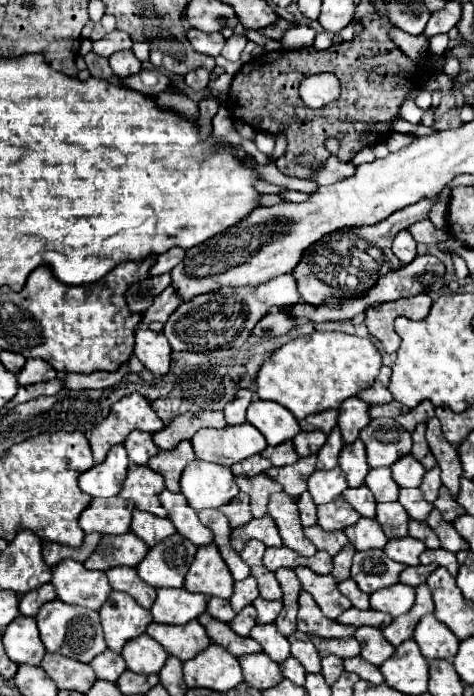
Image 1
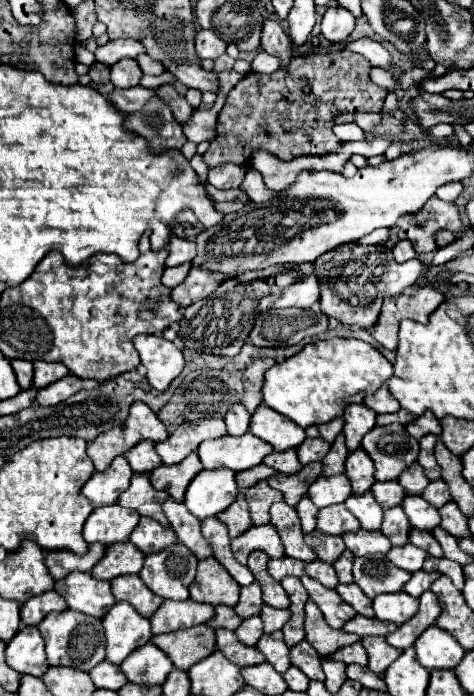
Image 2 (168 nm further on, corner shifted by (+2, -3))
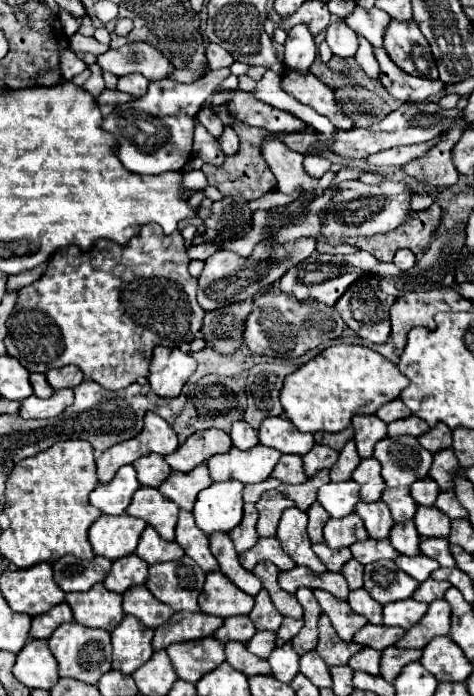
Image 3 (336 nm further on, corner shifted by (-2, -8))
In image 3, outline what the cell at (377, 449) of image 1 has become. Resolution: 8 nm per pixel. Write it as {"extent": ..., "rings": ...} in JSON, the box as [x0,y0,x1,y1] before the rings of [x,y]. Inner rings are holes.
{"extent":[373,437,431,487],"rings":[[[385,437],[375,443],[373,457],[383,465],[383,481],[387,487],[409,487],[413,481],[427,477],[431,453],[423,449],[417,437]]]}

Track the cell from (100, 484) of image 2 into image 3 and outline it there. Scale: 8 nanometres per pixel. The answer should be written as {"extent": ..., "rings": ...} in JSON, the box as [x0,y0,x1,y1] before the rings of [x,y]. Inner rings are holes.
{"extent":[89,465,139,515],"rings":[[[125,465],[115,473],[115,477],[109,483],[99,483],[89,493],[89,501],[93,507],[101,509],[101,513],[123,515],[137,487],[139,487],[139,481],[135,477],[135,467]]]}

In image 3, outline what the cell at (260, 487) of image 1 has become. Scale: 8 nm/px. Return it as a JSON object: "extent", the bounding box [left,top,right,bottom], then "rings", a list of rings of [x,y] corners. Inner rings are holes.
{"extent":[255,489,295,537],"rings":[[[271,489],[269,493],[263,493],[261,499],[255,503],[259,511],[259,523],[257,523],[257,533],[259,537],[271,537],[277,531],[277,523],[281,519],[281,513],[287,507],[293,507],[295,503],[281,495],[277,489]]]}

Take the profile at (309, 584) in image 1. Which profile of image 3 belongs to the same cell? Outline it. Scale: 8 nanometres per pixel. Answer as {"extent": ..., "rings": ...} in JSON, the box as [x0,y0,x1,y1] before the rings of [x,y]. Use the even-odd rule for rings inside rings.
{"extent":[313,589,367,641],"rings":[[[319,589],[313,591],[313,593],[315,593],[315,597],[317,597],[317,601],[319,601],[321,609],[323,609],[323,613],[331,619],[337,635],[343,641],[351,641],[353,635],[367,623],[365,617],[361,617],[361,615],[357,615],[357,613],[351,611],[351,607],[349,607],[347,601],[341,601],[341,599],[333,597],[331,593],[319,591]]]}

